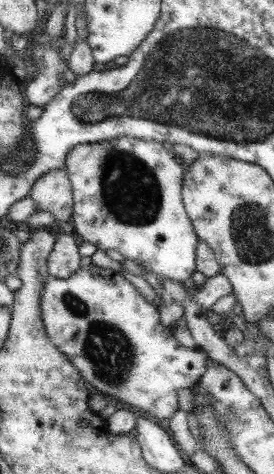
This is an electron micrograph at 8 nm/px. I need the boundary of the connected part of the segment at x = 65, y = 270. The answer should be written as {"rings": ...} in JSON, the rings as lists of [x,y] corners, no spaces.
{"rings":[[[73,233],[56,235],[56,242],[48,258],[48,272],[52,277],[66,279],[79,270],[80,239]]]}

